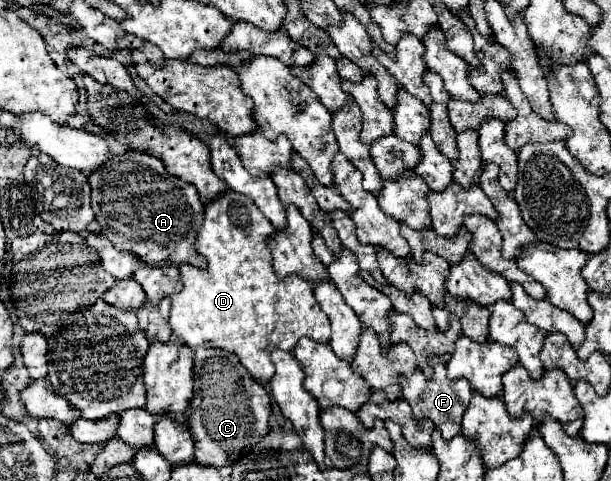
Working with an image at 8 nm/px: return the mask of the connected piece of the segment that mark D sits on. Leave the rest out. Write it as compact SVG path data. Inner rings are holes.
M226 191L226 195L214 199L206 205L204 225L196 237L196 251L208 261L208 269L196 269L192 265L180 265L180 277L184 289L178 295L172 295L172 311L170 325L178 343L196 347L218 347L228 353L238 355L240 363L248 369L254 381L266 385L274 375L274 363L270 359L270 351L282 349L292 351L302 337L310 337L318 343L328 343L330 339L330 321L322 309L316 307L314 285L304 281L302 277L294 279L278 279L272 269L272 255L268 255L268 247L264 247L264 239L272 235L272 223L256 209L252 199Z

